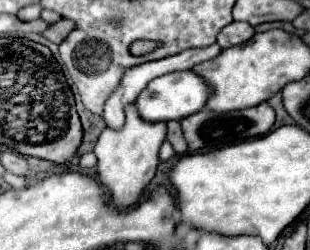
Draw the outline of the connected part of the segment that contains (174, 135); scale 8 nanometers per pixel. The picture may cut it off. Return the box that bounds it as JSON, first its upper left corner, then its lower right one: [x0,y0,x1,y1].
[166,120,188,156]

